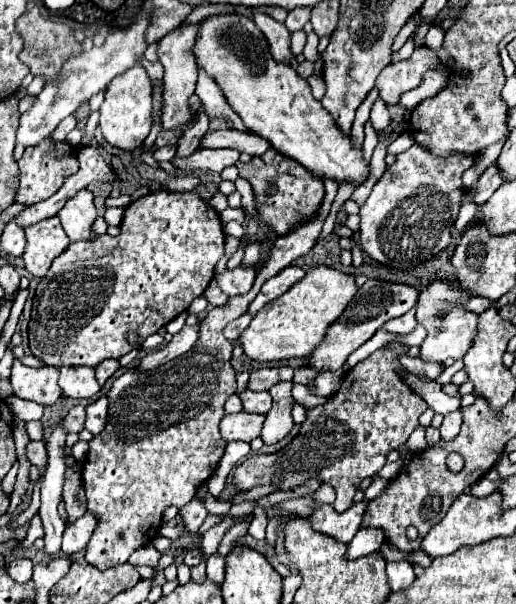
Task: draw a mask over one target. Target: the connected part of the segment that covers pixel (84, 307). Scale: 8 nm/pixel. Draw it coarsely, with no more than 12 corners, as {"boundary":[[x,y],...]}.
{"boundary":[[152,191],[34,295],[30,351],[96,367],[170,323],[224,255],[198,193]]}

